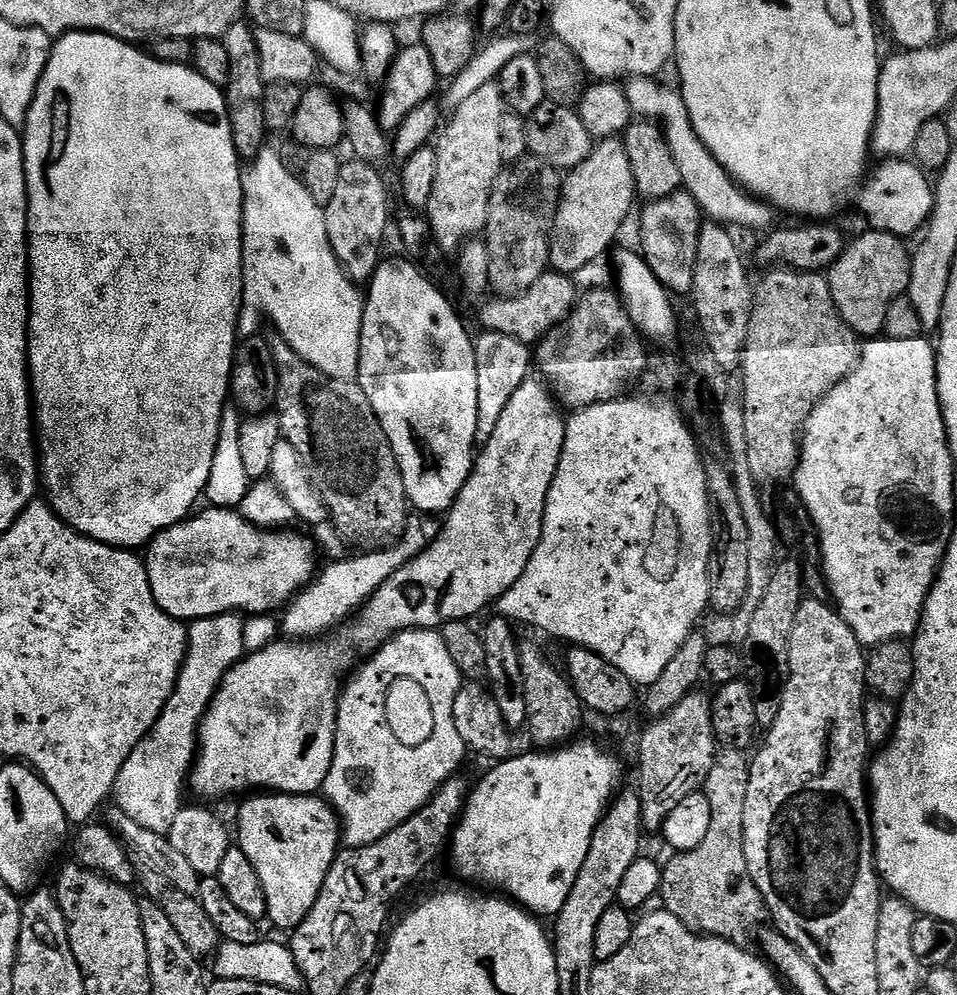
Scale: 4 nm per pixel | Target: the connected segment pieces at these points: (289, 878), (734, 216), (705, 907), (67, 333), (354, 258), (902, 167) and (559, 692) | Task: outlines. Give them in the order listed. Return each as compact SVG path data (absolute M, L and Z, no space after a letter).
M252 794L248 798L240 808L236 828L234 824L238 847L258 870L262 890L266 890L267 919L276 928L294 930L310 914L314 902L318 902L330 866L341 851L340 818L335 808L316 794Z
M634 76L623 85L623 90L632 108L633 117L643 118L648 122L659 122L662 125L664 137L672 147L674 158L682 170L683 191L695 198L701 213L709 221L725 226L737 224L740 228L771 229L773 227L772 214L774 214L772 204L749 195L732 179L731 174L706 148L702 138L698 138L680 91L675 87L667 88L658 81L659 79L651 76Z
M731 746L721 747L710 766L710 774L702 789L706 802L710 802L710 810L712 811L710 830L706 833L702 846L698 846L689 852L675 853L671 857L673 860L669 864L663 865L664 877L660 887L660 897L664 900L665 909L670 914L677 916L690 931L698 932L701 936L717 936L723 940L731 940L732 943L741 946L749 943L747 941L748 935L752 931L755 933L765 923L763 920L766 920L764 899L758 890L758 886L754 886L754 882L750 878L746 866L746 854L744 853L746 786L749 782L749 757L741 749Z
M65 32L65 33L64 33L64 35L63 35L63 36L61 36L61 37L59 37L59 39L57 39L57 40L56 40L56 41L55 41L55 43L53 43L53 45L52 45L52 53L51 53L51 54L50 54L50 58L49 58L49 59L48 59L48 61L47 61L47 62L46 62L46 70L45 70L45 71L44 71L44 73L43 73L43 74L42 74L42 78L41 78L41 79L40 79L40 81L39 81L39 82L38 82L38 86L37 86L37 87L36 87L36 97L35 97L35 98L34 98L34 102L33 102L33 103L32 103L32 105L31 105L31 106L30 106L30 110L29 110L29 111L28 111L28 117L27 117L27 118L26 118L26 122L25 122L25 123L24 123L24 127L23 127L23 129L22 129L22 139L23 139L23 141L24 141L24 173L25 173L25 174L26 174L26 186L27 186L27 187L28 187L28 274L29 274L29 277L30 277L30 311L29 311L29 314L28 314L28 379L29 379L29 381L30 381L30 391L31 391L31 393L32 393L32 399L33 399L33 401L34 401L34 424L35 424L35 427L36 427L36 428L37 428L37 429L38 429L38 472L39 472L39 475L40 475L40 476L41 476L41 477L42 477L42 488L43 488L43 491L44 491L44 488L45 488L45 490L46 490L46 491L48 491L48 496L47 496L47 495L46 495L46 500L47 500L47 503L49 503L49 504L51 504L51 506L52 506L52 508L53 508L53 510L54 510L54 511L56 511L56 513L57 513L57 514L59 514L59 516L60 516L60 517L62 517L62 518L63 518L63 520L65 520L65 521L66 521L66 523L67 523L67 524L68 524L68 526L69 526L69 527L70 527L70 528L73 528L73 530L74 530L74 531L76 531L76 532L81 532L81 533L82 533L82 534L83 534L83 536L89 536L89 537L90 537L90 539L91 539L91 540L97 540L97 541L98 541L98 542L102 542L102 543L103 543L103 544L109 544L109 545L110 545L110 546L114 546L114 547L115 547L115 548L126 548L126 549L129 549L129 550L140 550L140 549L143 549L143 548L144 548L144 547L145 547L145 546L147 546L147 545L148 545L148 544L149 544L149 543L151 543L151 541L152 541L152 540L153 540L153 539L154 539L154 537L155 537L155 536L156 536L156 535L157 535L157 534L158 534L158 533L160 533L160 532L162 532L162 531L165 531L165 530L166 530L166 529L167 529L167 528L168 528L168 527L174 527L174 526L175 526L175 525L176 525L176 524L178 524L178 523L182 523L182 522L183 522L183 521L184 521L184 520L186 520L186 519L188 519L188 518L189 518L189 517L191 517L191 516L192 516L192 515L193 515L193 512L194 512L194 509L192 509L192 507L194 507L194 506L195 506L195 504L196 504L196 503L198 503L198 502L199 502L199 503L201 503L201 500L202 500L202 497L203 497L203 494L204 494L204 487L205 487L205 486L206 486L206 482L210 482L210 466L211 466L211 464L213 464L213 463L214 463L214 450L215 450L215 449L216 449L216 447L217 447L217 446L218 446L218 434L219 434L219 433L220 433L220 423L221 423L221 422L222 422L222 414L223 414L223 413L224 413L224 409L225 409L225 407L226 407L226 405L227 405L227 404L228 404L228 403L229 403L229 400L230 400L230 389L231 389L231 387L232 387L232 359L233 359L233 358L234 358L234 354L235 354L235 353L236 353L236 346L237 346L237 343L238 343L238 335L237 335L237 336L236 336L236 331L238 331L238 330L239 330L239 328L240 328L240 308L241 308L241 309L243 309L243 308L244 308L244 307L245 307L245 302L244 302L244 177L243 177L243 175L242 175L242 157L240 157L240 156L239 156L239 155L238 155L238 153L236 153L236 147L235 147L235 146L234 146L234 134L233 134L233 133L232 133L232 131L231 131L231 130L230 130L230 118L229 118L229 117L228 117L228 107L227 107L227 106L226 106L226 102L225 102L225 101L224 101L224 94L223 94L223 91L222 91L222 88L221 88L221 85L219 85L219 84L212 84L212 83L210 83L210 82L209 82L209 81L208 81L208 80L207 80L207 79L206 79L206 78L202 78L202 74L198 74L198 73L197 73L197 72L196 72L196 69L195 69L195 68L193 68L193 67L191 67L191 66L189 66L189 65L186 65L186 64L167 64L167 63L166 63L166 62L162 62L162 61L161 61L161 60L156 60L156 59L155 59L155 58L154 58L154 57L153 57L153 56L151 56L151 55L150 55L150 54L149 54L149 53L148 53L148 52L147 52L147 51L145 51L145 49L144 49L144 52L143 52L143 50L142 50L142 49L140 49L140 48L143 48L143 47L140 47L140 46L137 46L137 45L136 45L136 44L135 44L135 43L132 43L132 42L129 42L129 41L127 41L127 40L119 40L119 39L118 39L118 38L114 38L114 37L113 37L113 36L107 36L107 35L106 35L106 34L102 34L102 33L101 33L101 32Z
M355 158L349 161L341 163L338 187L330 202L323 205L326 234L330 234L330 246L347 276L357 282L368 282L380 265L380 251L388 232L388 188L377 165L363 164Z
M904 158L885 159L865 182L860 192L860 212L868 219L869 229L901 238L915 237L932 216L932 207L936 204L933 181L923 168L908 162Z
M525 639L520 645L520 665L522 690L526 698L526 733L536 743L533 745L540 750L555 750L575 741L581 735L580 727L584 724L586 709L567 675L561 669L559 672L532 640Z

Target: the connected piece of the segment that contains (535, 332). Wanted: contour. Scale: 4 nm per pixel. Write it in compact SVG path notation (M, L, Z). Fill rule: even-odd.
M549 270L534 286L530 286L519 296L485 299L480 308L480 324L485 333L514 338L529 346L539 345L550 329L568 319L576 307L578 291L571 275Z

